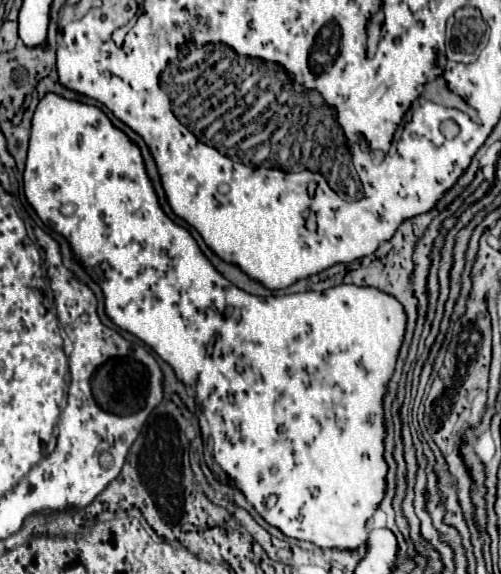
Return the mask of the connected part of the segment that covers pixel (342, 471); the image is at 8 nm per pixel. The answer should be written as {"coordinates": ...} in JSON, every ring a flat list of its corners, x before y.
{"coordinates":[[45,96,45,100,41,100,31,123,23,180,25,196,33,206,33,210,37,212,37,216,45,220,45,226,55,230,69,242,75,258,83,264,87,274,91,274,91,278,101,286,105,296,105,314,111,318,111,322,117,324,121,330,135,334,139,340,151,346,175,370,175,376,185,386,195,388,197,416,199,416,199,428,203,438,203,454,213,476,223,484,241,490,247,502,263,516,263,520,279,528,285,536,295,540,305,540,321,548,355,550,359,542,363,542,363,534,365,534,363,524,377,512,385,492,387,464,383,460,383,438,385,438,383,398,387,390,385,384,389,382,395,370,395,360,405,334,405,312,401,304,397,304,393,296,385,296,385,292,377,292,377,288,361,288,353,284,338,285,323,292,308,291,287,294,287,296,269,296,269,300,239,290,235,284,225,280,213,268,213,264,199,250,193,236,185,228,177,226,173,220,167,218,167,214,159,206,151,180,145,174,139,148,121,130,111,126,111,120,95,106,87,106,75,100,65,100,61,96]]}

